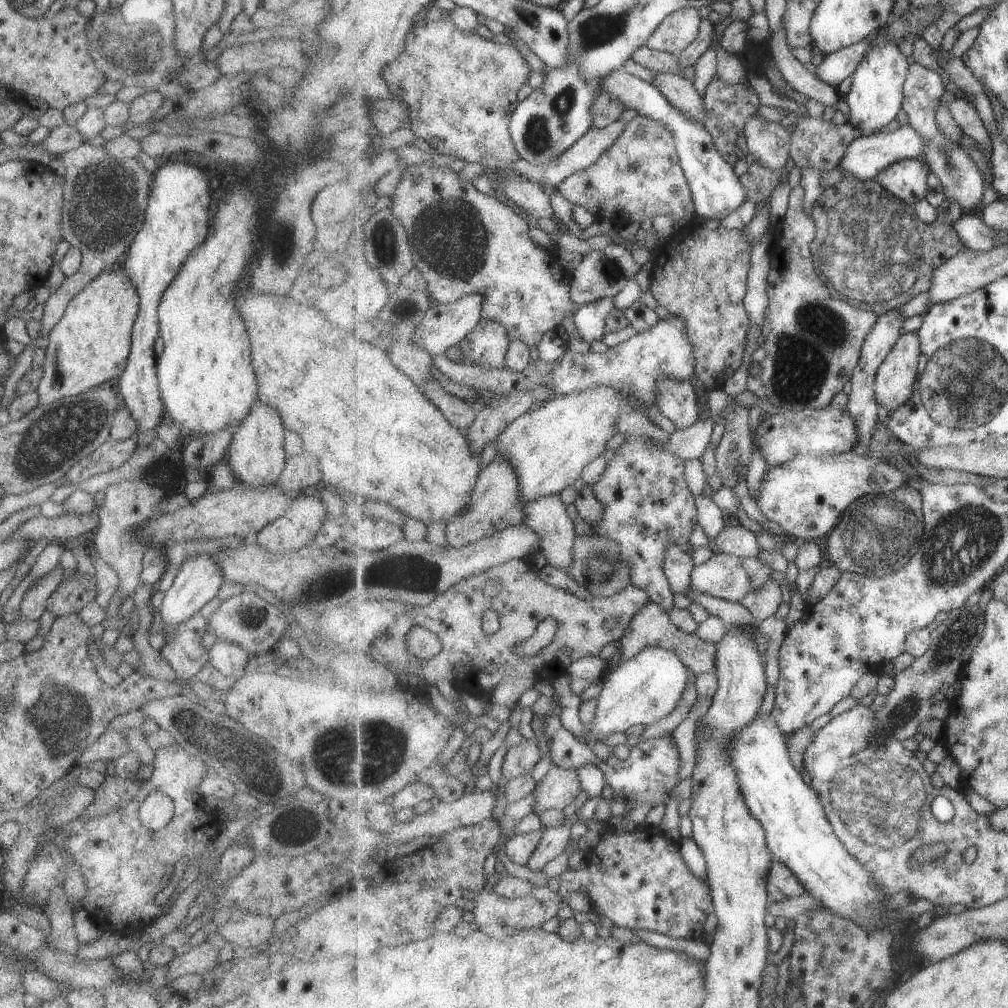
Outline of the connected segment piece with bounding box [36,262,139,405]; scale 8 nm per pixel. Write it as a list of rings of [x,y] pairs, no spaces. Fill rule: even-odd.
[[[120,262],[101,270],[77,292],[49,333],[42,376],[37,386],[39,404],[51,404],[103,384],[113,384],[126,366],[130,335],[138,312],[137,292]]]

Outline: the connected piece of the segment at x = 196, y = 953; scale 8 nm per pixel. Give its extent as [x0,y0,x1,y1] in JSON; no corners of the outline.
[166,942,219,982]

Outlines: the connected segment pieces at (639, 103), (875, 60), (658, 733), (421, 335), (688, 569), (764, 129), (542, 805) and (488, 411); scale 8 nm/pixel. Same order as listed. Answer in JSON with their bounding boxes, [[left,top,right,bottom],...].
[[599,68,747,220],[845,38,910,136],[637,670,698,742],[411,294,485,356],[664,546,695,596],[746,116,792,170],[535,767,582,814],[464,386,554,454]]

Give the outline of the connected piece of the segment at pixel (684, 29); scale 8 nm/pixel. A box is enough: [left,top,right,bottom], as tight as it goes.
[647,8,702,55]

